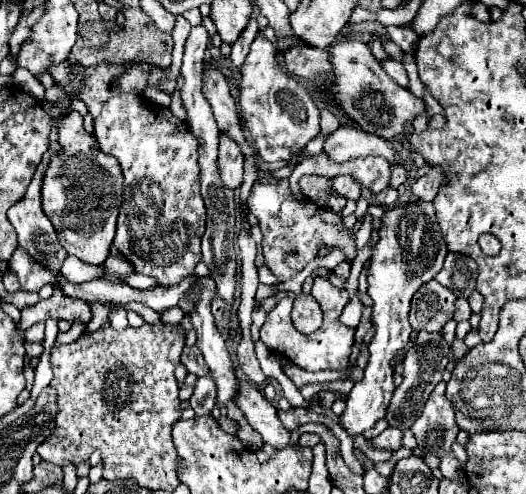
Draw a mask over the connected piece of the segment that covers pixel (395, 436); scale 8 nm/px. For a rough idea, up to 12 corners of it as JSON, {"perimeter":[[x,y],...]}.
{"perimeter":[[388,426],[368,440],[378,450],[396,452],[402,446],[402,430]]}

